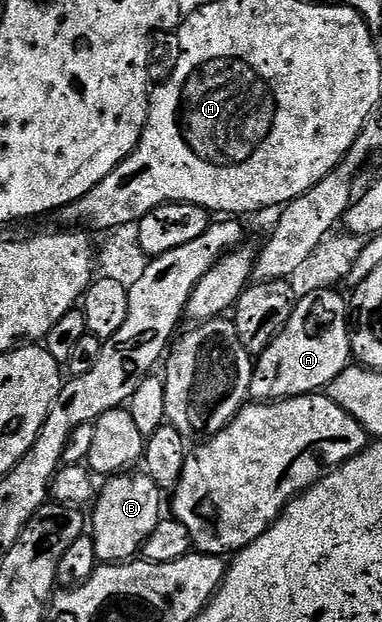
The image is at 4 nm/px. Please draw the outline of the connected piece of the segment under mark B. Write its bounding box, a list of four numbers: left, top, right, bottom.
[88,473,164,564]

